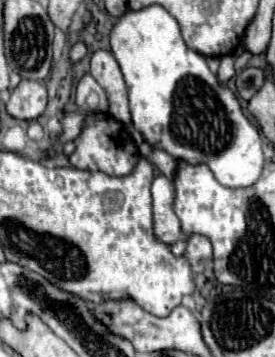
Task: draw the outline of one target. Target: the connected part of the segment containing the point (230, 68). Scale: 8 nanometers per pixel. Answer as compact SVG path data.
M224 55L224 57L220 59L218 79L220 79L222 83L226 83L234 73L236 73L236 71L234 71L234 59L232 59L232 55Z

